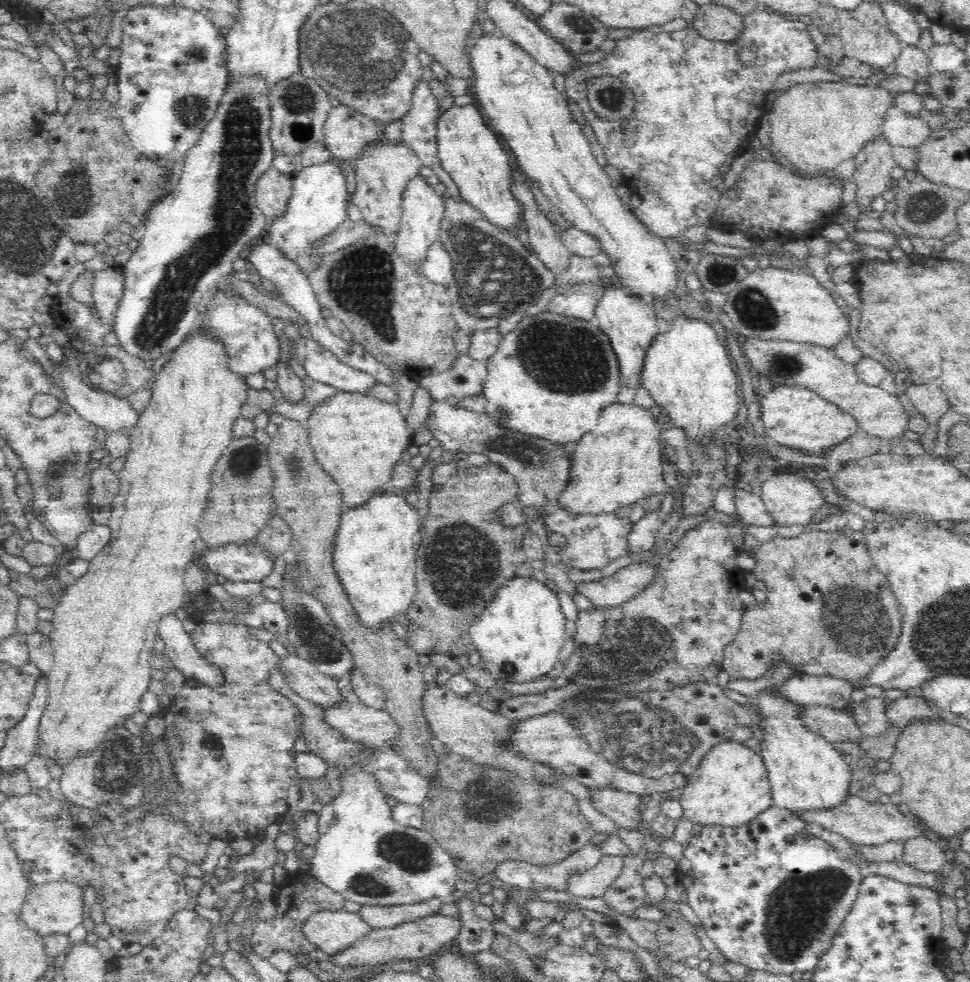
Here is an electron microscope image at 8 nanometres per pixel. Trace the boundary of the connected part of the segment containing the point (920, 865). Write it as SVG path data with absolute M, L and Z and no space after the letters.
M915 838L904 843L902 862L924 872L941 872L951 856L941 840Z

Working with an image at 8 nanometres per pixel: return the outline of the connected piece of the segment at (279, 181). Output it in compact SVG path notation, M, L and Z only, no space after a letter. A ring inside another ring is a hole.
M273 166L258 177L255 186L255 197L257 205L269 222L286 210L292 186L292 176Z

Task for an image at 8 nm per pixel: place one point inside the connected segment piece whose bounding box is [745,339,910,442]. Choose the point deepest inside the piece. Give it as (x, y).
(879, 414)

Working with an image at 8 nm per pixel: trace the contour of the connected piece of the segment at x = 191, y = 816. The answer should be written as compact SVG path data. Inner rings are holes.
M198 622L190 635L202 658L222 670L223 683L210 688L198 681L186 681L170 705L164 708L166 733L163 737L181 789L162 804L172 815L186 819L198 834L208 832L226 841L252 839L254 834L260 834L268 825L280 821L289 810L286 803L288 789L301 779L295 770L294 745L301 736L302 717L290 699L266 684L266 676L273 673L279 657L266 641L256 639L245 625Z

